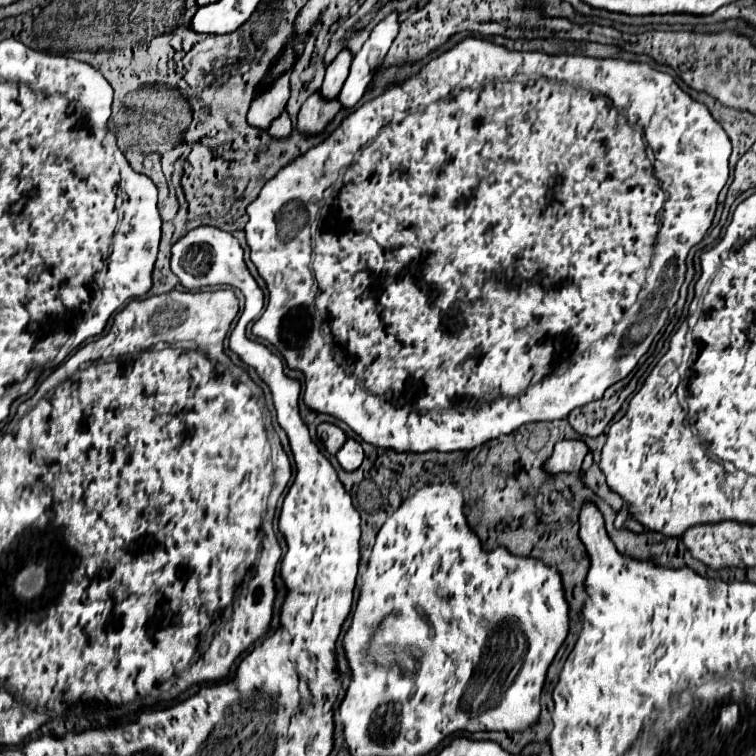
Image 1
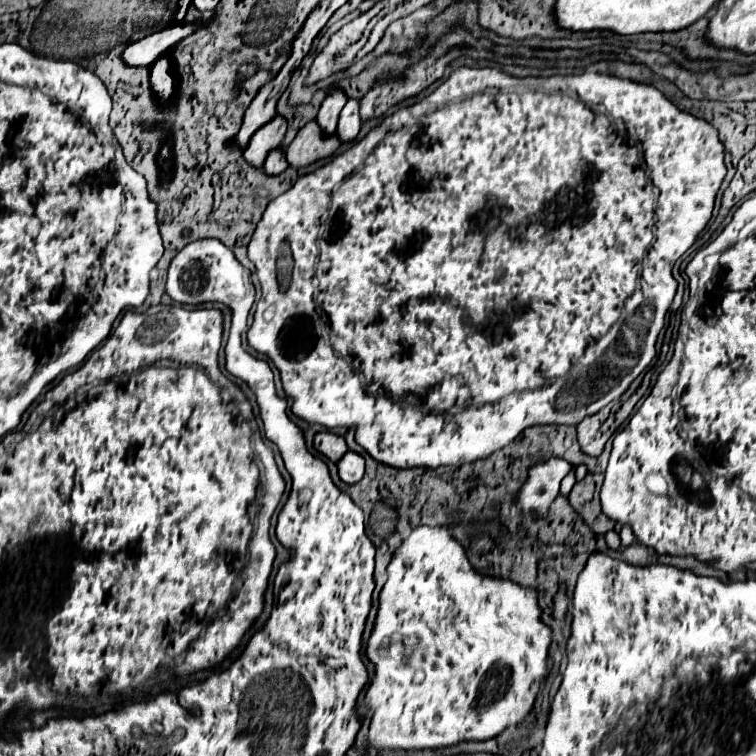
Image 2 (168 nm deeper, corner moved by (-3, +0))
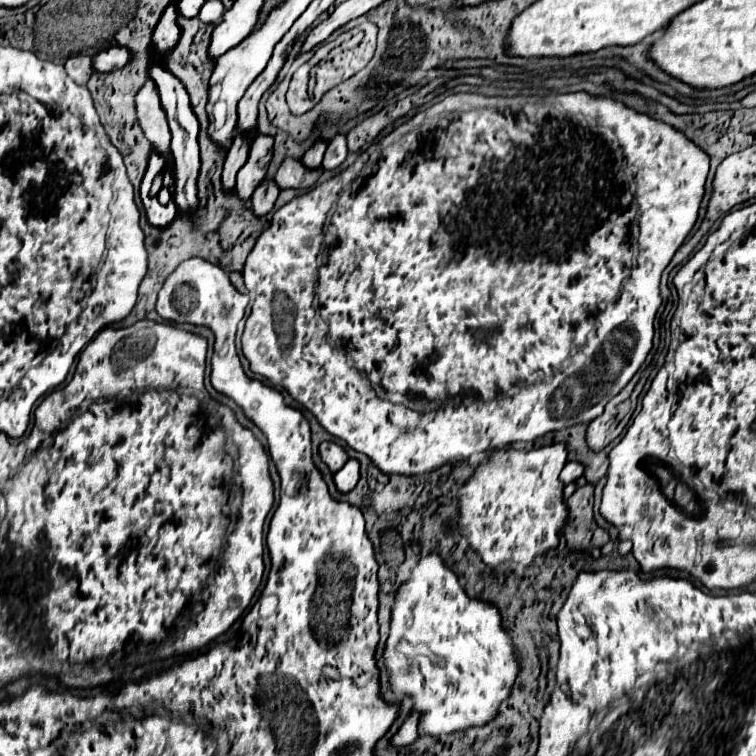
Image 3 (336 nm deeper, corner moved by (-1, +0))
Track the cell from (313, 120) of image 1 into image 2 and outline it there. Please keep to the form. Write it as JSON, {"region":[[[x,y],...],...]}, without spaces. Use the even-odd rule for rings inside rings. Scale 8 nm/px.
{"region":[[[309,121],[305,127],[299,129],[293,143],[287,147],[285,155],[289,165],[293,167],[305,167],[317,159],[329,157],[337,151],[339,139],[337,133],[333,135],[321,135],[321,127],[317,127],[317,121]]]}

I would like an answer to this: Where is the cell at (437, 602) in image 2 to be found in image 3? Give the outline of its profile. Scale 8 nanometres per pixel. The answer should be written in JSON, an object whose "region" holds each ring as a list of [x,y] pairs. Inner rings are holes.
{"region":[[[437,553],[423,557],[411,571],[411,579],[401,585],[391,615],[391,633],[387,639],[385,657],[391,669],[389,681],[393,691],[411,695],[413,711],[421,713],[421,735],[453,733],[489,723],[495,717],[499,705],[511,693],[519,671],[513,641],[501,627],[501,615],[497,607],[479,599],[469,599],[459,587],[457,575],[441,561]],[[401,643],[407,643],[409,649],[399,651]]]}

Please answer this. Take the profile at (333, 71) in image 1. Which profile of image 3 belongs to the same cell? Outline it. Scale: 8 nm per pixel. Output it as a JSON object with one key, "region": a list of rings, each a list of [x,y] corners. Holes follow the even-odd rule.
{"region":[[[317,141],[301,159],[303,167],[311,167],[311,169],[319,169],[321,167],[321,159],[323,159],[323,153],[325,153],[325,143],[323,141]]]}

